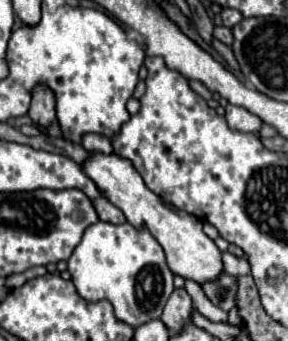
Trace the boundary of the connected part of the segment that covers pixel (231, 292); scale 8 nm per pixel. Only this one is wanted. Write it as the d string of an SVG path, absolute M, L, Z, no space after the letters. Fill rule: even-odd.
M223 276L215 284L213 282L207 282L207 284L203 284L203 290L205 290L207 298L215 306L223 308L225 312L229 312L235 306L233 298L235 298L235 290L237 290L237 280L233 280L231 276Z

